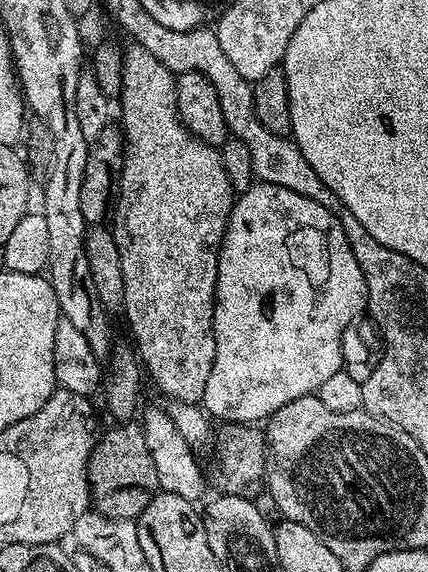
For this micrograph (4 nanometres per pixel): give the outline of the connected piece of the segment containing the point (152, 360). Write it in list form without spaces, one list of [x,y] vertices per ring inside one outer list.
[[[129,42],[127,46],[122,51],[122,90],[118,96],[124,168],[110,215],[114,245],[118,245],[118,257],[122,257],[122,312],[128,318],[131,342],[147,378],[149,375],[156,382],[157,389],[169,395],[169,400],[199,404],[206,393],[206,381],[214,365],[216,257],[224,239],[224,230],[228,228],[228,219],[232,216],[234,192],[219,150],[180,122],[177,76],[166,69],[154,53],[142,49],[142,45]]]

